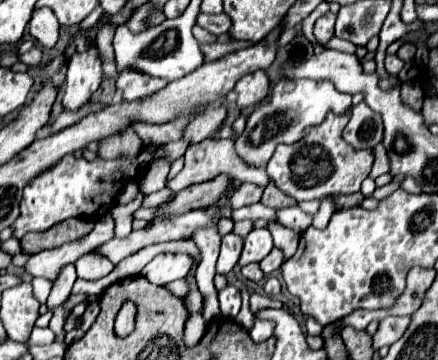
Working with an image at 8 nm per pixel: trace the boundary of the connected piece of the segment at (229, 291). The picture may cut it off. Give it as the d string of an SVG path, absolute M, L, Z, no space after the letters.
M230 284L219 291L218 295L221 314L223 317L235 319L242 305L242 298L239 290Z

